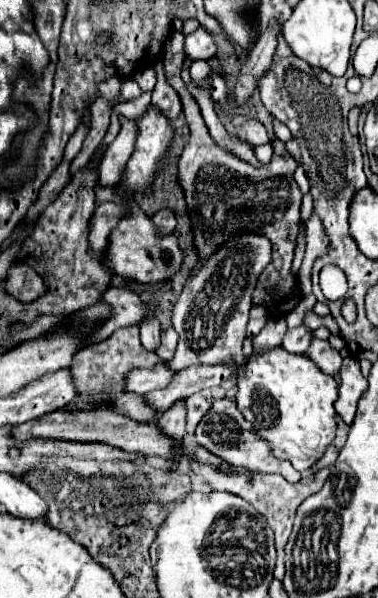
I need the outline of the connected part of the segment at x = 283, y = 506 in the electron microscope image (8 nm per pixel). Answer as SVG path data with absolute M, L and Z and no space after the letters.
M189 460L189 468L193 474L203 476L209 486L213 490L227 490L231 494L237 494L241 498L245 498L247 502L251 502L259 514L263 514L267 518L267 524L273 528L275 532L275 548L277 548L277 566L275 566L275 578L283 580L285 578L285 544L289 540L291 534L291 526L293 526L293 518L295 518L295 510L297 506L311 494L319 492L323 482L327 480L327 476L331 474L329 468L321 468L315 474L305 474L305 478L297 484L289 484L283 476L279 474L267 474L267 472L251 472L251 470L239 470L235 468L235 474L223 474L223 470L213 470L213 466L203 466L201 462L191 462Z

